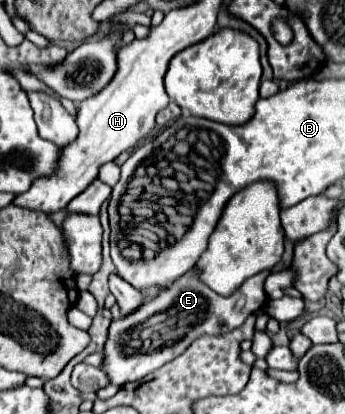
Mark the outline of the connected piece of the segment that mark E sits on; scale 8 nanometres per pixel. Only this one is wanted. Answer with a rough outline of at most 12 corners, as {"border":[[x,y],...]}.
{"border":[[192,268],[114,320],[104,372],[136,382],[266,304],[264,270],[230,296]]}

